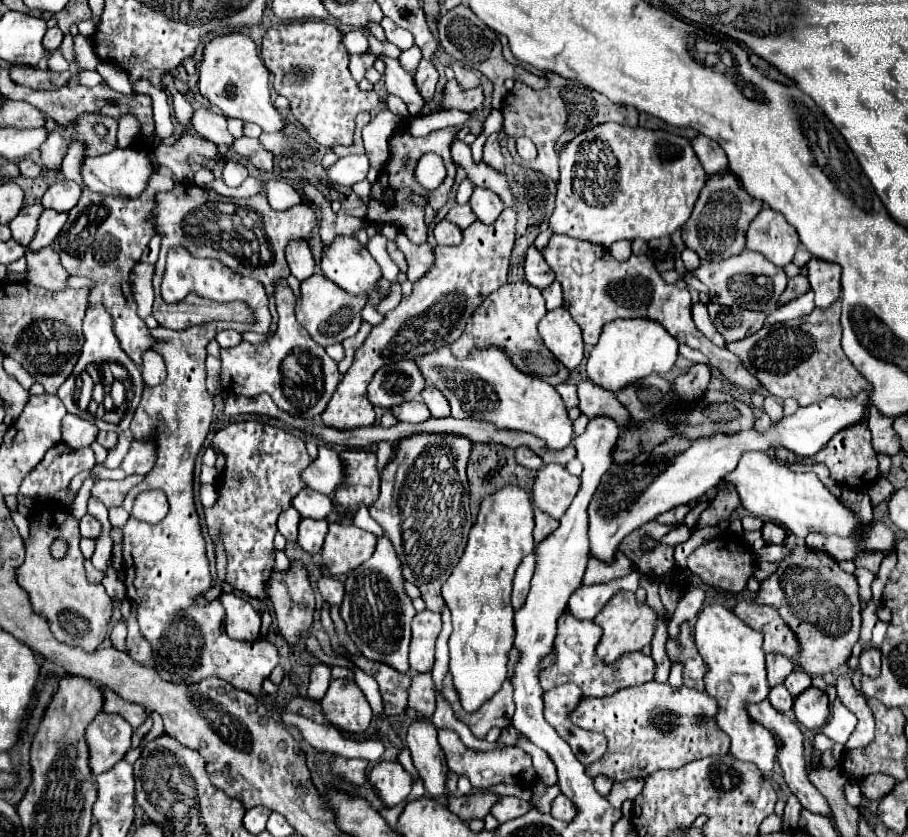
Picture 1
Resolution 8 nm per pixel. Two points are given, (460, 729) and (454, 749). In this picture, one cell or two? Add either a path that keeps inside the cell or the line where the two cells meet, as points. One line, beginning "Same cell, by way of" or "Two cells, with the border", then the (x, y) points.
Two cells, with the border (438, 730), (454, 731), (461, 738), (461, 741), (465, 744), (465, 747), (468, 747), (469, 749), (475, 751), (495, 750), (498, 747)

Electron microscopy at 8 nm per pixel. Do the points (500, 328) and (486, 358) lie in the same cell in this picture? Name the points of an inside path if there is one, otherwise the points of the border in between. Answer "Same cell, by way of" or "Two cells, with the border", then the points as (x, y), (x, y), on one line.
Two cells, with the border (459, 359), (466, 359), (474, 350), (495, 346), (500, 347), (504, 354), (510, 356), (514, 364)

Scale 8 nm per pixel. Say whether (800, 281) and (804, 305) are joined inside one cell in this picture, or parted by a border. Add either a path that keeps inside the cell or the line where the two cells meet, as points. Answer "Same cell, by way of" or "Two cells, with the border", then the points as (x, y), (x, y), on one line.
Two cells, with the border (777, 308), (782, 307), (793, 299), (798, 299), (801, 295), (811, 290)

